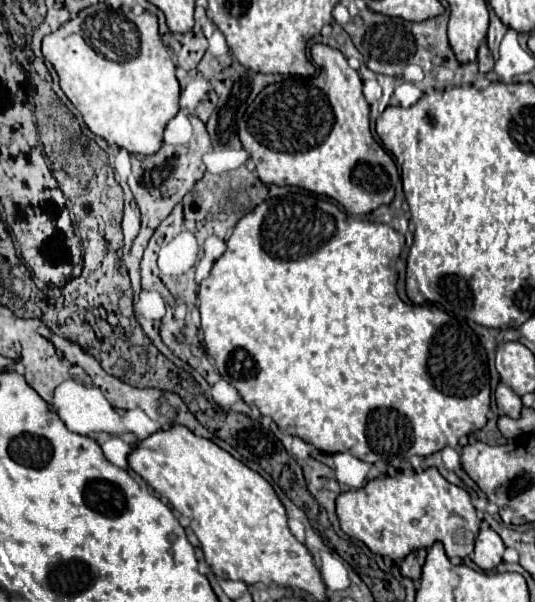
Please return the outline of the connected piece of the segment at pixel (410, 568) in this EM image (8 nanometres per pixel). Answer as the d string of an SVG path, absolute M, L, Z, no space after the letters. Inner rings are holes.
M420 550L420 552L414 552L410 554L404 564L400 567L402 576L411 578L414 580L420 579L422 576L422 566L426 562L426 550Z

